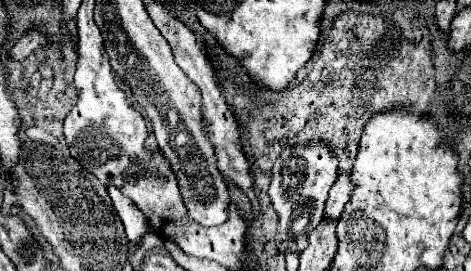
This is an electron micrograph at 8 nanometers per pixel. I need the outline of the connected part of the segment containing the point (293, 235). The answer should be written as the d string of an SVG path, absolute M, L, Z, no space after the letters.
M307 140L295 146L283 146L275 166L273 178L269 186L271 202L279 214L279 228L277 228L277 242L279 248L287 248L291 252L301 252L307 246L309 232L321 222L323 208L327 202L327 192L331 190L333 182L337 180L337 156L329 148L327 140Z

